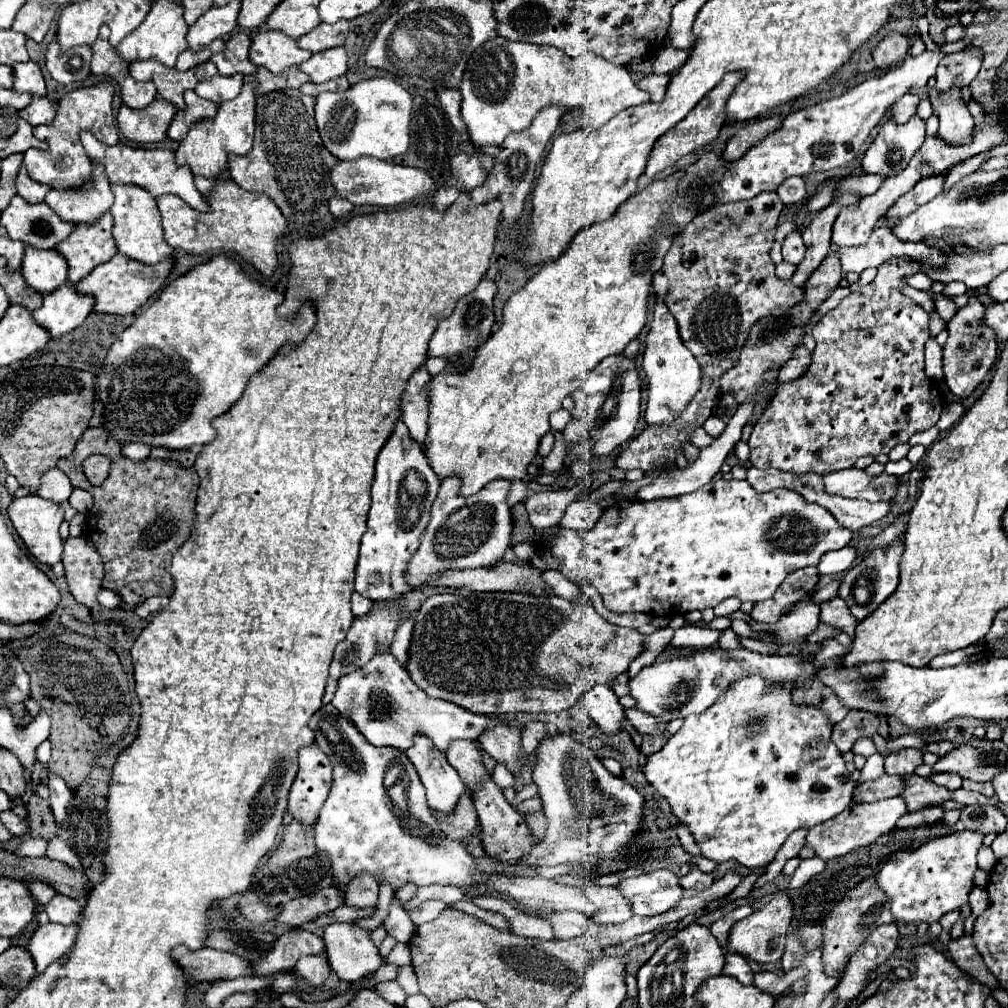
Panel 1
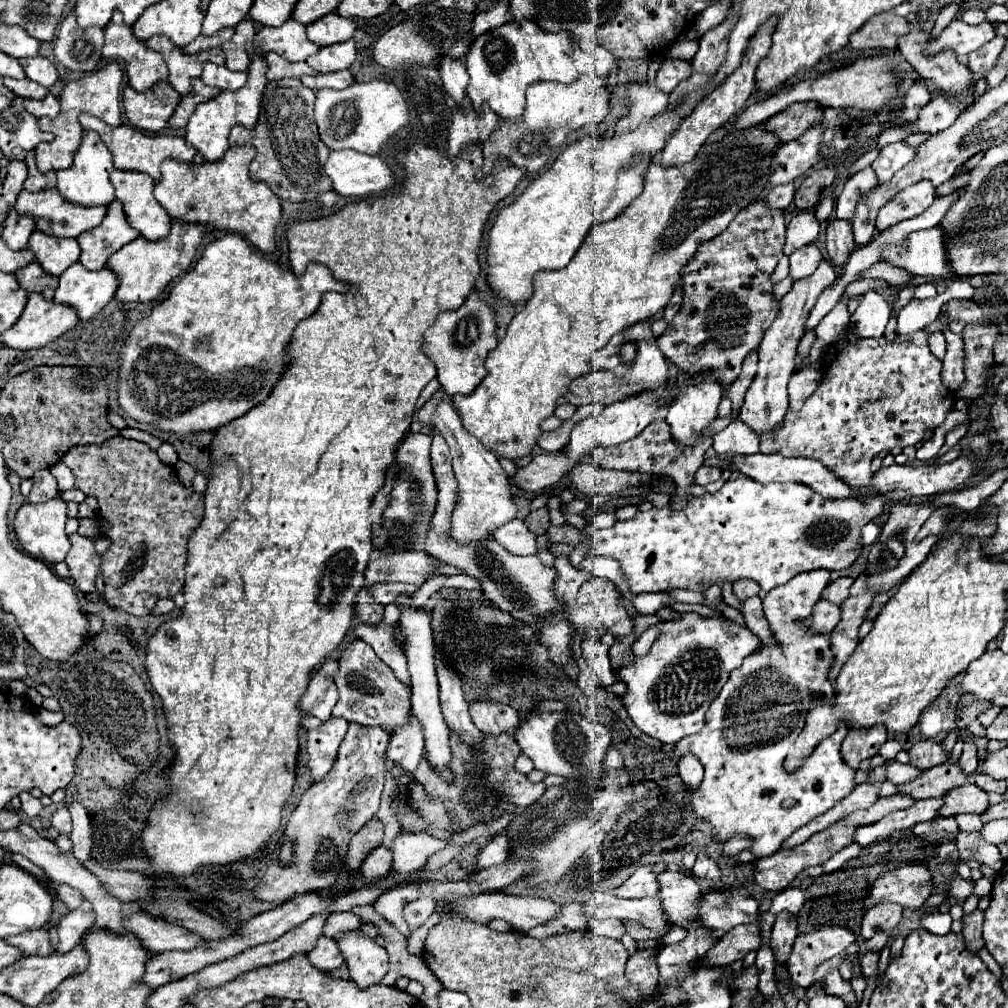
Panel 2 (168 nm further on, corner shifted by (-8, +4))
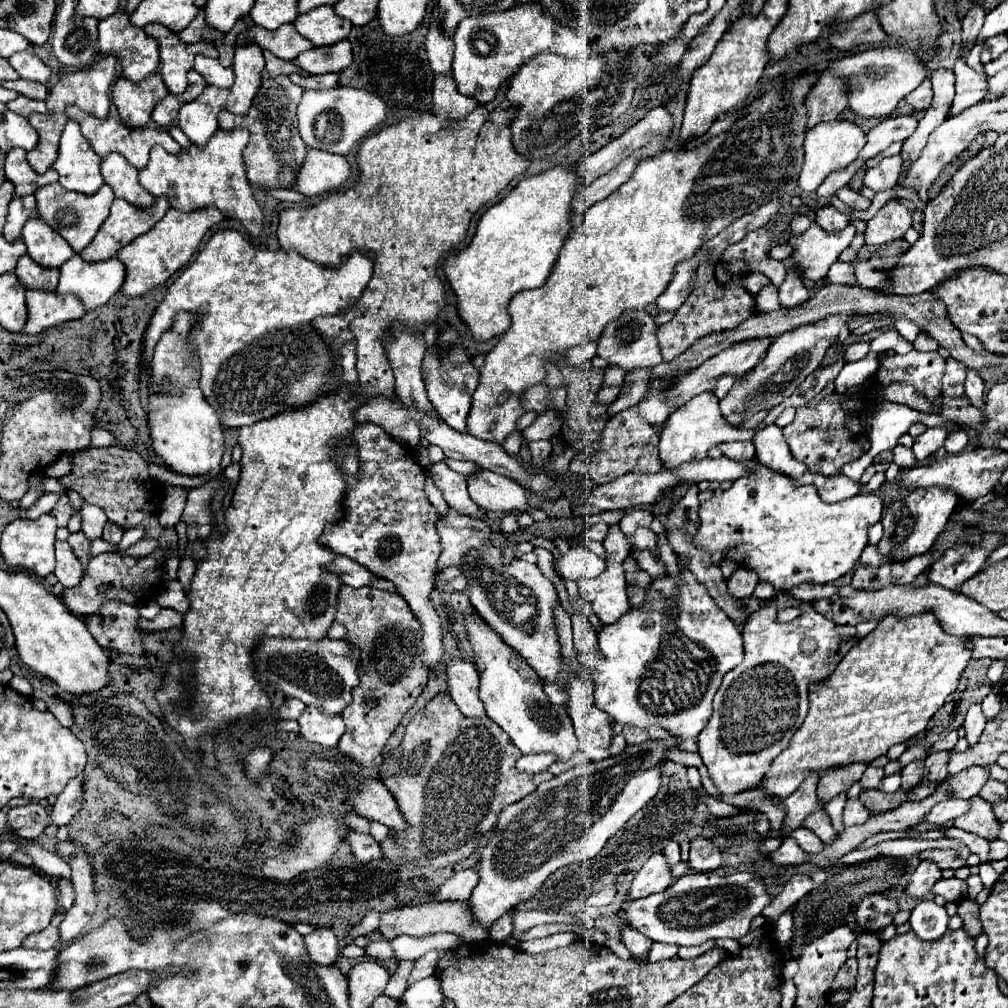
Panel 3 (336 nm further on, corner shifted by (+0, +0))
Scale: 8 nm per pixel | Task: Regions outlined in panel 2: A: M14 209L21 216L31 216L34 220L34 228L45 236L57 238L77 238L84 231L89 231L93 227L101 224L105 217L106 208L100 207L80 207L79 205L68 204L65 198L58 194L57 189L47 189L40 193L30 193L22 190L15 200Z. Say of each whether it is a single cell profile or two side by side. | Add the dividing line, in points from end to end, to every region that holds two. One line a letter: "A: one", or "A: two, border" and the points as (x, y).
A: one

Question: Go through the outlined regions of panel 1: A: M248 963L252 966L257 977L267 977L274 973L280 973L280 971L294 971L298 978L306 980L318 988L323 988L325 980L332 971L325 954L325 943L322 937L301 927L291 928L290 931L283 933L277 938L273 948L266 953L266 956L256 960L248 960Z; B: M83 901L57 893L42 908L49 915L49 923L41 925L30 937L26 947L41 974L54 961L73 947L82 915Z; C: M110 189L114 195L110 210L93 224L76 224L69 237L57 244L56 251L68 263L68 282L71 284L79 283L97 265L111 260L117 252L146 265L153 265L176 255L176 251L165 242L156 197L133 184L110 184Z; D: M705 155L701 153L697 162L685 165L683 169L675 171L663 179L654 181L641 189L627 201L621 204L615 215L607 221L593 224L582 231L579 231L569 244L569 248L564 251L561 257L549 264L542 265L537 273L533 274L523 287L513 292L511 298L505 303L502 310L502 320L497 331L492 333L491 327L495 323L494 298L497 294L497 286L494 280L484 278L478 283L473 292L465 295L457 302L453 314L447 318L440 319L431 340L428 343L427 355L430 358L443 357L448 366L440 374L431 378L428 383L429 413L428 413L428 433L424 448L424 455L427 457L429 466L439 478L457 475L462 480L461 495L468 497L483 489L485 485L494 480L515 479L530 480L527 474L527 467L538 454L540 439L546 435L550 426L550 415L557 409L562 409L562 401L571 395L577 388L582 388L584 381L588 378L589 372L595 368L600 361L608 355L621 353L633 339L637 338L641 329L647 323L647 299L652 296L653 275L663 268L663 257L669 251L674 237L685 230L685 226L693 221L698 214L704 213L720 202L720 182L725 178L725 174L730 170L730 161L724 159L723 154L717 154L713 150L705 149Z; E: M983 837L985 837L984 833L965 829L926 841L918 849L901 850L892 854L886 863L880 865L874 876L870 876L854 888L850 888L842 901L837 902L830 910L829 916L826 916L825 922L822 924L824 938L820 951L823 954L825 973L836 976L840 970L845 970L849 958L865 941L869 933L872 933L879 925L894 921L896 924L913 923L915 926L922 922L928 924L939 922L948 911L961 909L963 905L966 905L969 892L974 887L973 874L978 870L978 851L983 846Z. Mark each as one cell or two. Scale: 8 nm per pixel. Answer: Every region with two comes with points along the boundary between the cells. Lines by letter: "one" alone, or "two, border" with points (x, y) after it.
A: two, border (324, 954), (302, 956), (294, 965), (293, 970)
B: two, border (50, 922), (60, 924), (78, 923)
C: two, border (110, 210), (109, 213), (113, 220), (111, 234), (118, 251)
D: two, border (492, 334), (475, 350), (472, 361), (466, 368), (459, 371), (455, 367), (448, 366)
E: two, border (875, 875), (877, 885), (889, 900), (889, 911), (895, 920)

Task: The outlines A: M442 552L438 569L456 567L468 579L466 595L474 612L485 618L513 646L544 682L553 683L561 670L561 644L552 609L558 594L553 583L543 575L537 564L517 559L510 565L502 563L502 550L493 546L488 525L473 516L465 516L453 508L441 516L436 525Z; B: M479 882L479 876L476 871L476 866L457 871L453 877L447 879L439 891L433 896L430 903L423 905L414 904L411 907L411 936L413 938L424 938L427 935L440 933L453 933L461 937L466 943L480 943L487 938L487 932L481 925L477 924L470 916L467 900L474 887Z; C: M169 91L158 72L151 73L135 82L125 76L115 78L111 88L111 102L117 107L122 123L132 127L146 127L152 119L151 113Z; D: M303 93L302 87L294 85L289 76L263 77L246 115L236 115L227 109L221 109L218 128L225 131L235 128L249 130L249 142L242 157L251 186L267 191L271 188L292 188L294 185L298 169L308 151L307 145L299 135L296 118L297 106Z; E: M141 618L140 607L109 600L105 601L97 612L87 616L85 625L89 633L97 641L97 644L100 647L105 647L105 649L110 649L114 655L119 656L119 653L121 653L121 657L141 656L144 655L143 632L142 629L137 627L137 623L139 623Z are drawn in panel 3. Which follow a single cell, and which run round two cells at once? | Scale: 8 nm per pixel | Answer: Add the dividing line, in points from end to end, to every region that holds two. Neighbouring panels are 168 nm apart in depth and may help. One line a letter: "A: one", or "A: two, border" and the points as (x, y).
A: one
B: two, border (433, 899), (449, 900), (465, 902)
C: one
D: one
E: one

